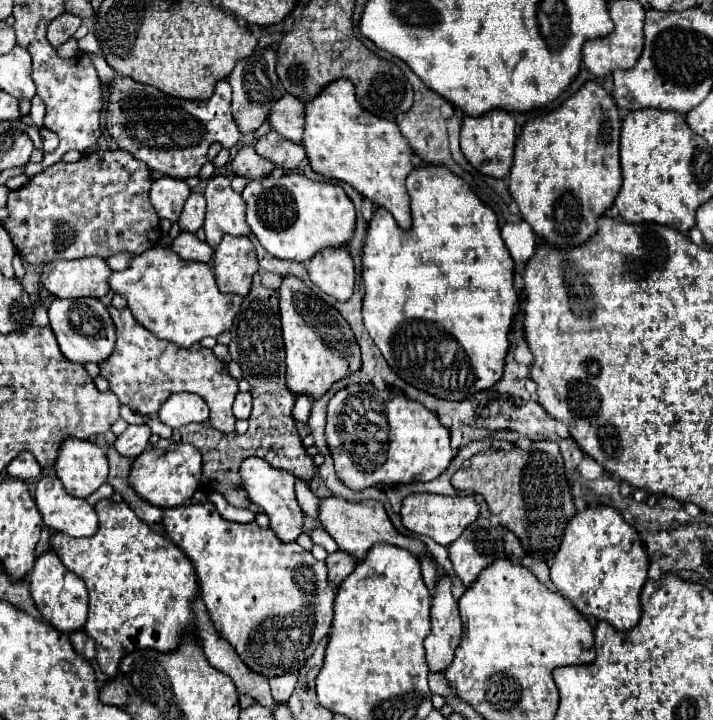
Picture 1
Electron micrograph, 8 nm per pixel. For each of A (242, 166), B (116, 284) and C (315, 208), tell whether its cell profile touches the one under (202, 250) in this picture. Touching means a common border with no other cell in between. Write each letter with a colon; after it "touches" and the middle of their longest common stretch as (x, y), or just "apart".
A: apart
B: touches (185, 258)
C: apart

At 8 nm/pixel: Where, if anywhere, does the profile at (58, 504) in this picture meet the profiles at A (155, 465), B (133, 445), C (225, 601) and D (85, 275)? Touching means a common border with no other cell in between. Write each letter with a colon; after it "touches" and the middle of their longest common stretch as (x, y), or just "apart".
A: apart
B: apart
C: apart
D: apart

